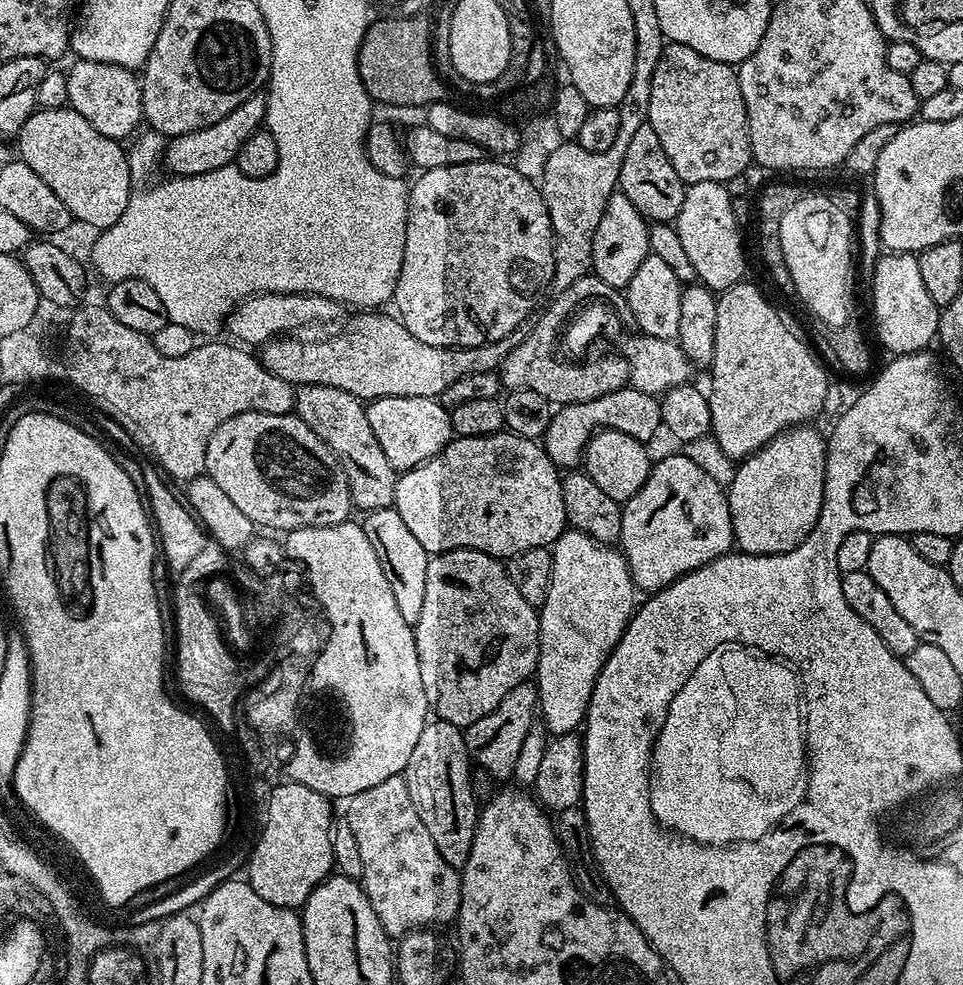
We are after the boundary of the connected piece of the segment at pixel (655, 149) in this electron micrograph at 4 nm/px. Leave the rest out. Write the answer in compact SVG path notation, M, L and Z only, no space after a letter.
M648 123L638 126L638 131L626 150L626 158L622 158L619 191L624 192L626 198L634 202L634 206L638 206L645 220L667 224L674 222L682 210L685 187L684 180L678 178L678 173L674 171L670 158L666 158L666 150L662 150L658 134L654 134Z

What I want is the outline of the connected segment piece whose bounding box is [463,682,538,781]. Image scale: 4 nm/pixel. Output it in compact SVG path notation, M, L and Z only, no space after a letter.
M525 682L514 686L490 714L478 718L478 722L469 724L463 729L466 750L468 751L471 763L476 764L484 772L489 772L498 779L507 781L512 775L518 754L521 753L522 742L526 739L533 725L538 720L538 697L536 685L532 682Z

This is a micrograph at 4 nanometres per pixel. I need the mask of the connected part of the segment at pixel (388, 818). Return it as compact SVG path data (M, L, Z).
M403 775L386 778L362 794L348 797L346 807L348 828L360 859L358 883L389 938L440 926L436 924L451 925L460 909L460 872L438 854L430 830L410 802Z

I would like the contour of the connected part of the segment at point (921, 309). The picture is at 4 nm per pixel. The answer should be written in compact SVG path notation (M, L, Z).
M885 251L876 260L874 274L870 279L872 285L872 316L876 319L876 336L889 348L889 353L905 356L911 352L923 352L928 343L937 339L940 331L941 309L930 298L926 285L922 282L922 273L918 266L918 255L911 252Z

